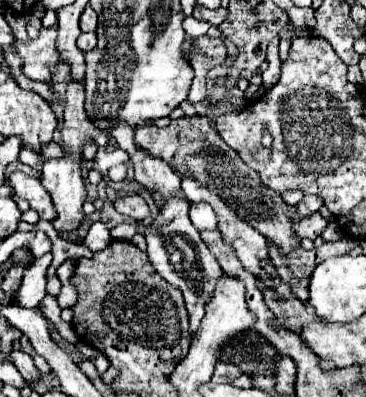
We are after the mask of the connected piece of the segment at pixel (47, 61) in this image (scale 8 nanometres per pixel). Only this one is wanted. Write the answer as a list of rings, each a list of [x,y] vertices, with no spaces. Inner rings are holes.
[[[56,27],[42,29],[38,39],[16,43],[16,51],[24,61],[22,71],[36,81],[50,81],[50,67],[58,65],[58,51],[56,51]]]

